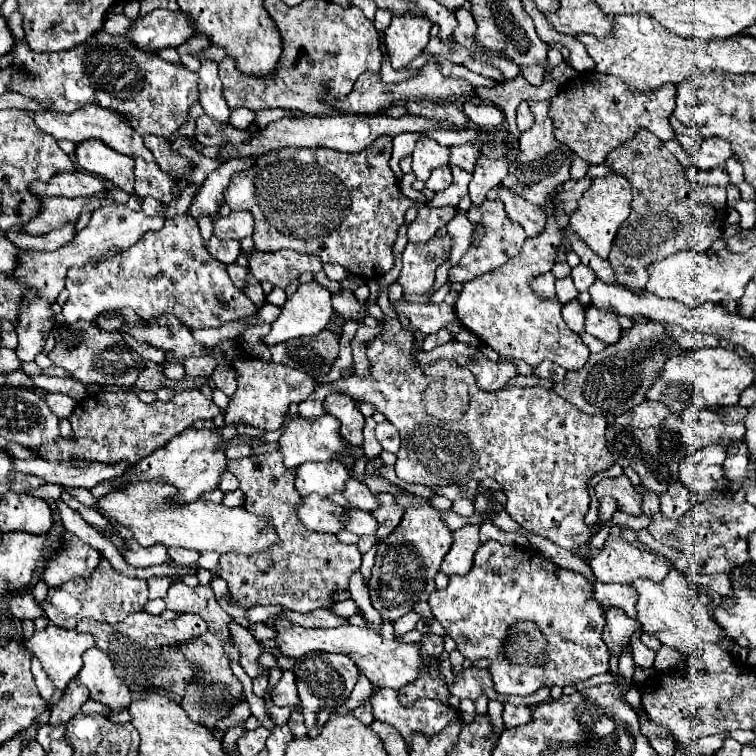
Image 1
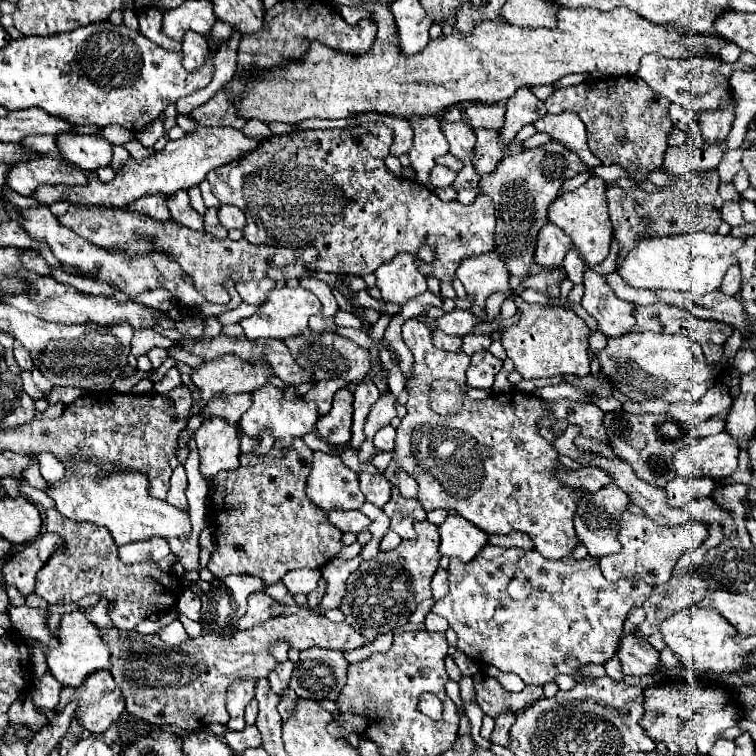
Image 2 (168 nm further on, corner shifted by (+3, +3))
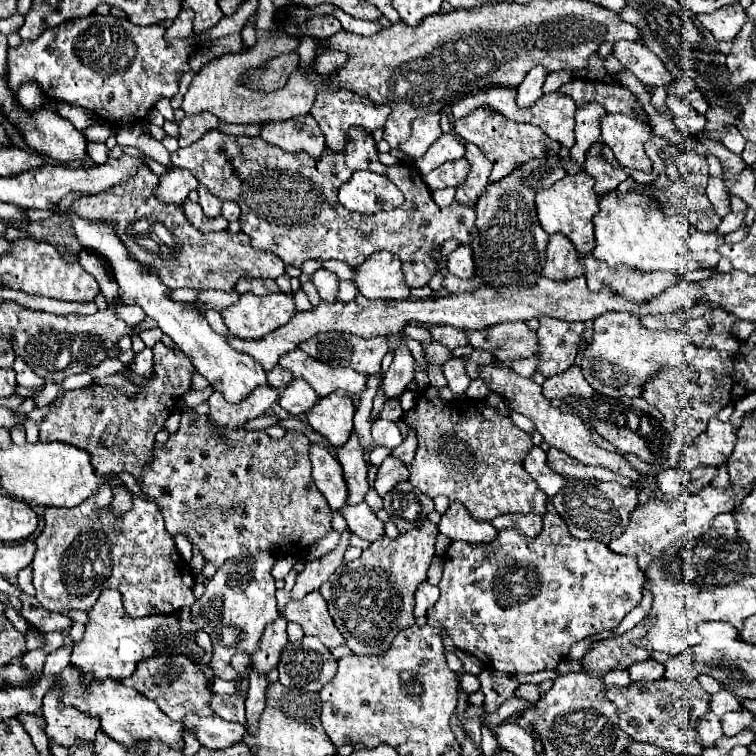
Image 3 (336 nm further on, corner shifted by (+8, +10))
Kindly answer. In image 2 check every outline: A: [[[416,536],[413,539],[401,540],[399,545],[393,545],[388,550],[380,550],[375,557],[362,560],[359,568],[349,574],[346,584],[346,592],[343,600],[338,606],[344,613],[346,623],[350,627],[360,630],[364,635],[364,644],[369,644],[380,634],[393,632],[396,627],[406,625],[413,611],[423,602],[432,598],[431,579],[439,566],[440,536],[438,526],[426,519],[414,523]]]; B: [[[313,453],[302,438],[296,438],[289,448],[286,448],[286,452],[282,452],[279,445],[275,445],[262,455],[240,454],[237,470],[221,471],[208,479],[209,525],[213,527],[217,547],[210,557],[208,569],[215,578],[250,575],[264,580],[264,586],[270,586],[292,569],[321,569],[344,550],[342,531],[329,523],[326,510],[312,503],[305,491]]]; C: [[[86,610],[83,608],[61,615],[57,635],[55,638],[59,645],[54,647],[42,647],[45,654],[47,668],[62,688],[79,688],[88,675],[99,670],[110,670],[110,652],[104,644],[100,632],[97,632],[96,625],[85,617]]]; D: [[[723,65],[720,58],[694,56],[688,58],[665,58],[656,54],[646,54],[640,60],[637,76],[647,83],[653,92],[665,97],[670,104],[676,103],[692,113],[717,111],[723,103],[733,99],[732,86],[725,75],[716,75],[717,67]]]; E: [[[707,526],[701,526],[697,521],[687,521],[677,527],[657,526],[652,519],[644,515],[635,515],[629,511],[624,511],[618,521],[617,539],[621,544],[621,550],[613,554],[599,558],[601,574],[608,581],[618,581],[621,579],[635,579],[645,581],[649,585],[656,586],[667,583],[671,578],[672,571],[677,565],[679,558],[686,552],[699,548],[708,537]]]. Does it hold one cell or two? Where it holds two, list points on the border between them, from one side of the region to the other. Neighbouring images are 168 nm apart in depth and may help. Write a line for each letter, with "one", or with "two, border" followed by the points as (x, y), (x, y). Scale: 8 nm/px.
A: one
B: one
C: one
D: one
E: one

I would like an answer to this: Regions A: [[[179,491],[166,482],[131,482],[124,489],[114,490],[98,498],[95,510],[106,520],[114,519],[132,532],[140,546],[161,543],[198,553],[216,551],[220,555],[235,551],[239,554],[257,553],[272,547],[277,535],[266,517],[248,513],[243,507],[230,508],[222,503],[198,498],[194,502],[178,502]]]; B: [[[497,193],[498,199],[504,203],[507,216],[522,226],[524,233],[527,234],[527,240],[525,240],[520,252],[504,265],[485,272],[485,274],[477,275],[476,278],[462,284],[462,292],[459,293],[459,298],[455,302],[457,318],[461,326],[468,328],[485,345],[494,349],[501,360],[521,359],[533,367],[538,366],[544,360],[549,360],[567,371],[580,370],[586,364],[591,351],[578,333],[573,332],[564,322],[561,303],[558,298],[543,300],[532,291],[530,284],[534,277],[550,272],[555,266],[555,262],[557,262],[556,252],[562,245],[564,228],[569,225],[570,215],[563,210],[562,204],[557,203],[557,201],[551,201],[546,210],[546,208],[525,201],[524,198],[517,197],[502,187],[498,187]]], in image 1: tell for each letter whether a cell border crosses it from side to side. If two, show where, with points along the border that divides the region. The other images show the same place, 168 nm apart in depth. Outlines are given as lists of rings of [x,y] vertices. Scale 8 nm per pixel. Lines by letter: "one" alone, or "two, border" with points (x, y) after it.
A: one
B: two, border (547, 209), (546, 226), (543, 231), (537, 236), (527, 238)

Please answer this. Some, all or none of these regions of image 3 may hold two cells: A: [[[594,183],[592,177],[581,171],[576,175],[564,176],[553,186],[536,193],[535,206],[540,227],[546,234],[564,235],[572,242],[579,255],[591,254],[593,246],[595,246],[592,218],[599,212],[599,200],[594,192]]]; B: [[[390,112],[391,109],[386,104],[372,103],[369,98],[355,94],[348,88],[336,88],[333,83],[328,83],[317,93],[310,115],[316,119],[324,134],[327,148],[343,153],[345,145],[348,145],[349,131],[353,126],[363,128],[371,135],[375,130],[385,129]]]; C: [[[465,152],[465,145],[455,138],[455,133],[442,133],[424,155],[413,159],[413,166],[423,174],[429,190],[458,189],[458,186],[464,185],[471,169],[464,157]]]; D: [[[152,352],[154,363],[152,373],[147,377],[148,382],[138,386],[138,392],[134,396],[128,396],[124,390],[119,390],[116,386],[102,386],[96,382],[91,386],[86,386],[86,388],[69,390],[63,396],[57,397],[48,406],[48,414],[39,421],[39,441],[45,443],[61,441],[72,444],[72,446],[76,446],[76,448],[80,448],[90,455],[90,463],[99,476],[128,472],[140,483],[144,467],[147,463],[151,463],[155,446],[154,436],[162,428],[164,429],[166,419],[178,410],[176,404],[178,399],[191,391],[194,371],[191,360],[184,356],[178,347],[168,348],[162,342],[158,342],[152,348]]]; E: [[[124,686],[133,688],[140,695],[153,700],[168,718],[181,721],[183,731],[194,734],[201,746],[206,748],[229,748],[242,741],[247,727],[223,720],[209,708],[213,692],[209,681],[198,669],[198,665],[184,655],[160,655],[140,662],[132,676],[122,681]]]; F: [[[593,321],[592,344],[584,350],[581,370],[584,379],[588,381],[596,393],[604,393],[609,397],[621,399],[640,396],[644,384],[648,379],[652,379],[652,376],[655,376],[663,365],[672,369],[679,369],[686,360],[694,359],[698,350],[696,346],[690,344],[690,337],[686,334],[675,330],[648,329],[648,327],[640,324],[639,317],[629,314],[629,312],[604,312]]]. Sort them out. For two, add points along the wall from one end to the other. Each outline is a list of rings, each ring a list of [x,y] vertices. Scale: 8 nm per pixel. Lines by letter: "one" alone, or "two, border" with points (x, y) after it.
A: one
B: one
C: two, border (463, 157), (444, 161), (423, 175)
D: one
E: two, border (212, 713), (198, 715), (191, 712), (181, 721)
F: one

